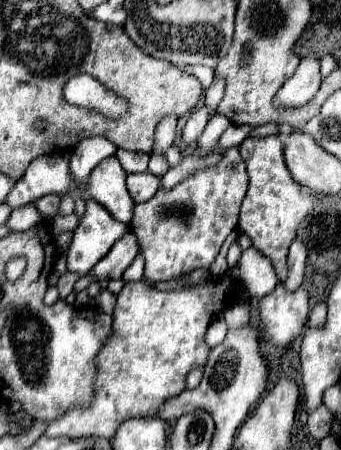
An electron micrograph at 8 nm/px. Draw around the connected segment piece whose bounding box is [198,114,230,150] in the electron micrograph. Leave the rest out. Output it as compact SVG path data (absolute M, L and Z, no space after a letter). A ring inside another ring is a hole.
M216 114L216 116L206 124L206 130L204 130L204 134L200 136L198 146L200 146L202 150L214 150L214 146L218 144L222 132L224 132L228 126L230 126L230 120L228 120L226 116Z

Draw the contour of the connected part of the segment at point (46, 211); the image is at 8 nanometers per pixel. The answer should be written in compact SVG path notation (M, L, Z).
M48 194L48 196L38 198L34 204L36 204L36 208L42 212L42 216L44 216L46 220L50 220L50 218L54 218L54 216L58 214L60 196L58 196L58 194Z

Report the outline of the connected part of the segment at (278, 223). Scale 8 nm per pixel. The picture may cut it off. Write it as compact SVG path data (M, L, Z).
M266 136L266 138L246 138L240 144L240 156L246 162L248 168L248 192L242 200L238 219L238 230L249 236L252 244L274 262L278 280L284 282L288 268L286 268L286 258L288 258L288 248L292 240L296 238L298 226L302 220L312 212L316 206L318 198L302 190L290 176L286 164L284 164L284 154L282 154L282 138L280 136Z

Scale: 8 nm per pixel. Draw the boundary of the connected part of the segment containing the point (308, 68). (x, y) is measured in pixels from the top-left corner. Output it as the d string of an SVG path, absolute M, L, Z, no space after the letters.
M302 58L294 76L276 92L276 108L300 108L310 102L320 88L320 60Z

